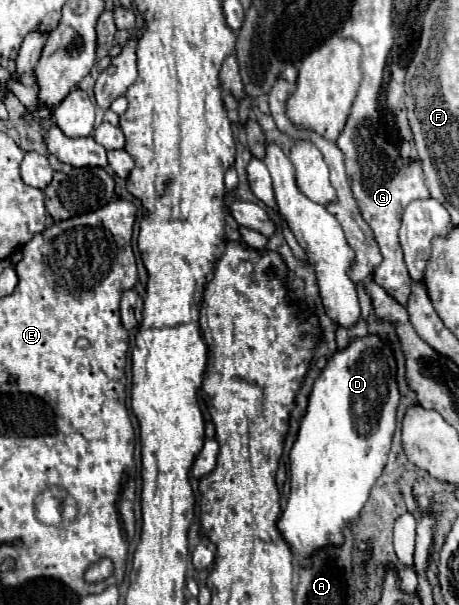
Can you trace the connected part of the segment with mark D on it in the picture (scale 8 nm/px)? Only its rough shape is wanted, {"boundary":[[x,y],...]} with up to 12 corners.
{"boundary":[[377,333],[317,377],[279,531],[343,541],[387,463],[397,361]]}

